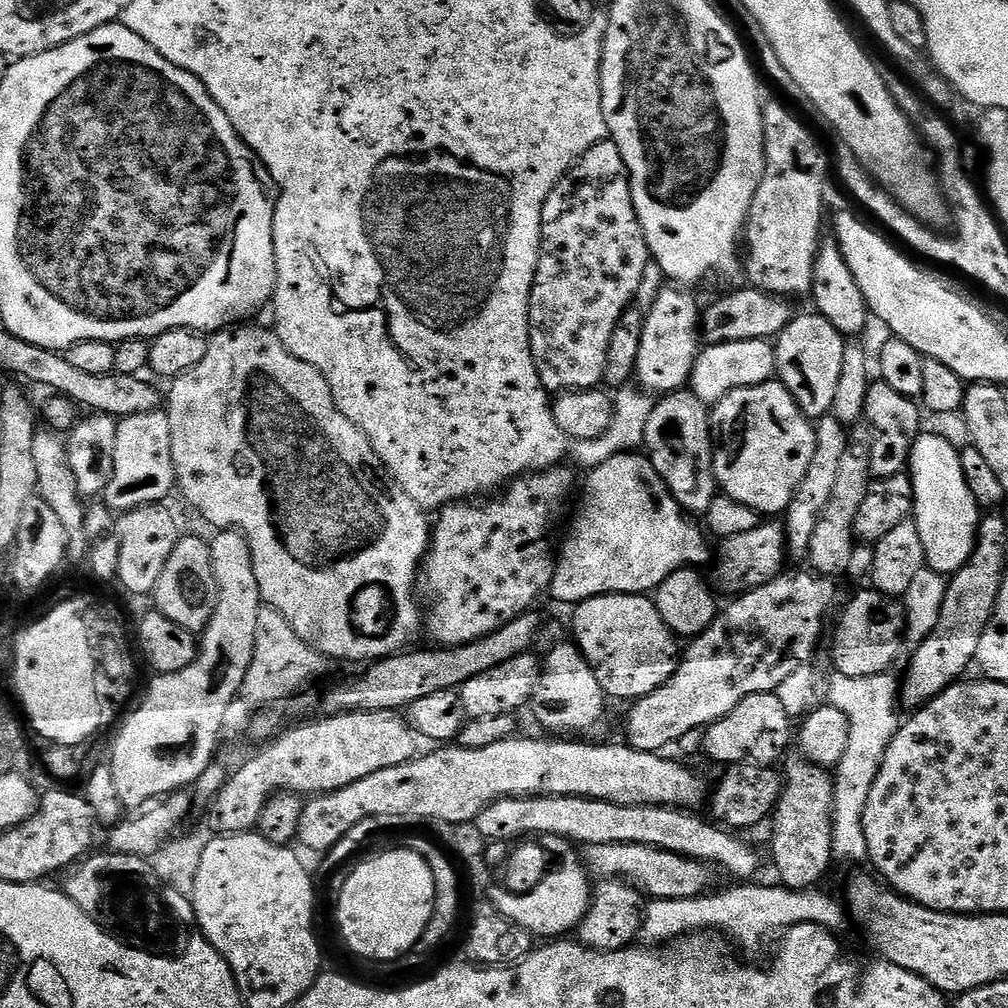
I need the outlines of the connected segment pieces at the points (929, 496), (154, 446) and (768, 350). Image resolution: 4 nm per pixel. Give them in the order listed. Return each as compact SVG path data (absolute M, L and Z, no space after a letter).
M925 431L917 438L912 447L912 456L908 459L907 471L912 477L912 510L925 547L927 567L941 574L954 574L970 558L976 548L976 537L980 531L982 509L977 504L970 486L966 486L966 474L962 474L960 452L944 436L935 436Z
M155 410L123 417L118 423L118 438L114 442L114 474L102 493L102 502L116 514L132 512L145 504L160 504L177 487L176 467L170 446L170 418L167 411Z
M747 340L746 342L726 342L701 347L692 367L690 390L697 398L709 406L715 406L723 396L739 388L765 384L776 376L776 350L769 341Z

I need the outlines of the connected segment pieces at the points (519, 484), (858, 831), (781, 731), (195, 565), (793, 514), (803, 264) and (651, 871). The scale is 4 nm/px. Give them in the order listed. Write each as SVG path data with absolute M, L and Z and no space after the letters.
M564 467L526 472L491 498L479 502L458 500L437 511L440 513L436 520L434 516L428 555L418 569L418 592L426 605L426 636L428 632L433 645L453 648L474 642L529 611L535 605L532 603L551 589L557 558L554 544L552 548L552 527L559 522L572 491L578 488L575 474Z
M885 674L883 676L871 676L865 680L846 680L843 678L837 679L835 688L828 692L826 697L827 703L832 704L838 710L842 710L846 714L846 718L850 722L850 746L846 746L846 754L842 754L840 763L834 769L834 810L832 811L832 851L837 857L840 856L844 860L868 860L868 847L866 846L866 834L864 833L864 815L866 814L866 798L870 798L870 786L874 786L874 778L878 778L878 770L882 766L882 758L886 754L886 750L890 746L890 742L894 738L894 734L900 729L902 723L902 716L896 713L898 709L898 680L892 677L892 674Z
M775 693L752 694L740 702L726 718L708 726L704 734L706 750L716 761L722 762L721 764L750 761L772 766L779 763L787 753L790 724L792 724L792 718Z
M181 535L170 558L166 558L166 566L156 583L154 599L155 611L166 614L170 622L178 622L178 626L191 632L203 633L216 609L216 579L212 565L212 549L207 539Z
M834 415L821 416L815 421L816 449L814 458L810 458L810 470L806 470L806 478L798 486L788 511L783 513L782 523L788 534L789 553L807 553L810 538L814 538L814 526L818 526L818 518L822 510L826 510L826 502L830 502L830 494L834 494L834 485L838 478L838 469L842 463L842 454L846 454L850 437L849 429Z
M764 104L766 125L766 151L764 153L764 176L760 179L754 202L748 211L748 223L743 239L748 240L748 261L742 268L748 271L747 283L775 296L785 298L807 297L812 291L814 262L822 243L820 223L824 220L824 183L830 176L830 160L826 148L816 141L816 136L784 104Z
M589 844L586 852L586 867L593 877L623 877L657 900L694 898L709 891L709 865L699 858L680 856L677 852L667 852L664 848L651 848L645 844Z

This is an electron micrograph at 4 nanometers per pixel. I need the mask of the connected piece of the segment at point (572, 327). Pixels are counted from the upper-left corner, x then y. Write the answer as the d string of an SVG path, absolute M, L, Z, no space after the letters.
M603 140L593 146L589 152L550 190L542 210L542 234L540 235L540 257L532 283L530 294L530 310L528 325L530 326L530 350L538 370L538 378L549 393L581 392L583 388L595 388L604 379L606 370L606 354L610 350L610 338L614 334L614 326L618 326L618 318L622 318L629 308L633 307L638 286L642 286L642 274L649 262L646 238L642 234L642 226L638 222L638 214L634 210L632 191L628 181L626 162L622 158L622 150L611 140Z

